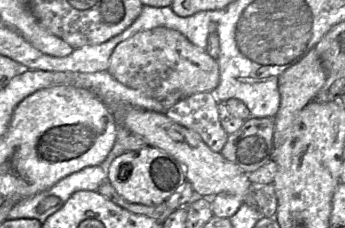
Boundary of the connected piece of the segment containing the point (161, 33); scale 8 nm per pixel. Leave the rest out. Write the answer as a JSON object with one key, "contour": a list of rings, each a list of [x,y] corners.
{"contour":[[[165,27],[141,31],[120,42],[110,56],[107,71],[121,84],[156,100],[162,100],[170,93],[180,93],[182,98],[201,92],[213,92],[219,84],[217,60],[210,57],[204,49],[192,44],[180,32]]]}

